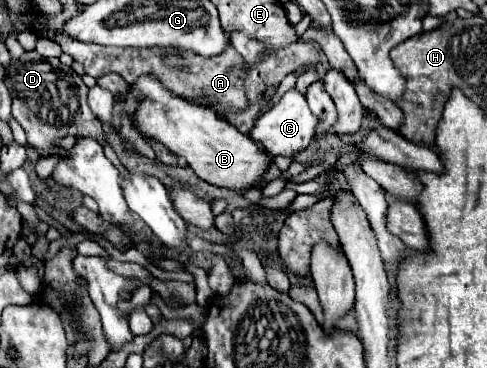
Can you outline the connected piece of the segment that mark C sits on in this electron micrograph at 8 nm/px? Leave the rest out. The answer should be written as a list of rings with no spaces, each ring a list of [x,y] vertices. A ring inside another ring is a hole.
[[[293,88],[269,112],[265,112],[257,120],[257,124],[251,130],[251,138],[263,142],[263,146],[265,146],[265,150],[269,154],[291,156],[291,154],[295,154],[295,152],[309,146],[311,138],[315,136],[317,126],[319,126],[319,118],[311,114],[311,110],[309,110],[309,106],[305,102],[305,96],[297,88]]]

